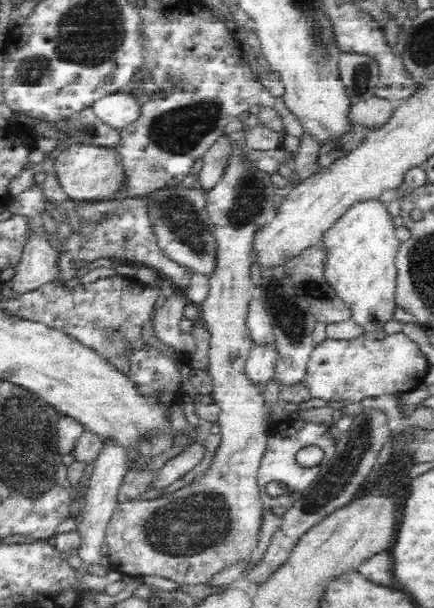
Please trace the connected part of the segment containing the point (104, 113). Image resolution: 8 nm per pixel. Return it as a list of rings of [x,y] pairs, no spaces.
[[[125,93],[106,95],[92,106],[99,120],[118,130],[135,123],[141,117],[143,107],[135,97]]]

